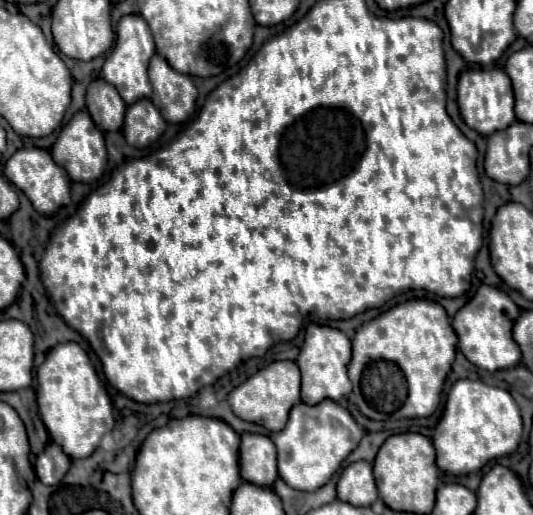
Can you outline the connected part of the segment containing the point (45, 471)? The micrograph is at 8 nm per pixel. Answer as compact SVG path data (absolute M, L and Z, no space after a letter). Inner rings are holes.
M50 442L48 446L37 456L34 467L37 478L45 485L58 486L64 478L64 474L70 468L70 458Z

